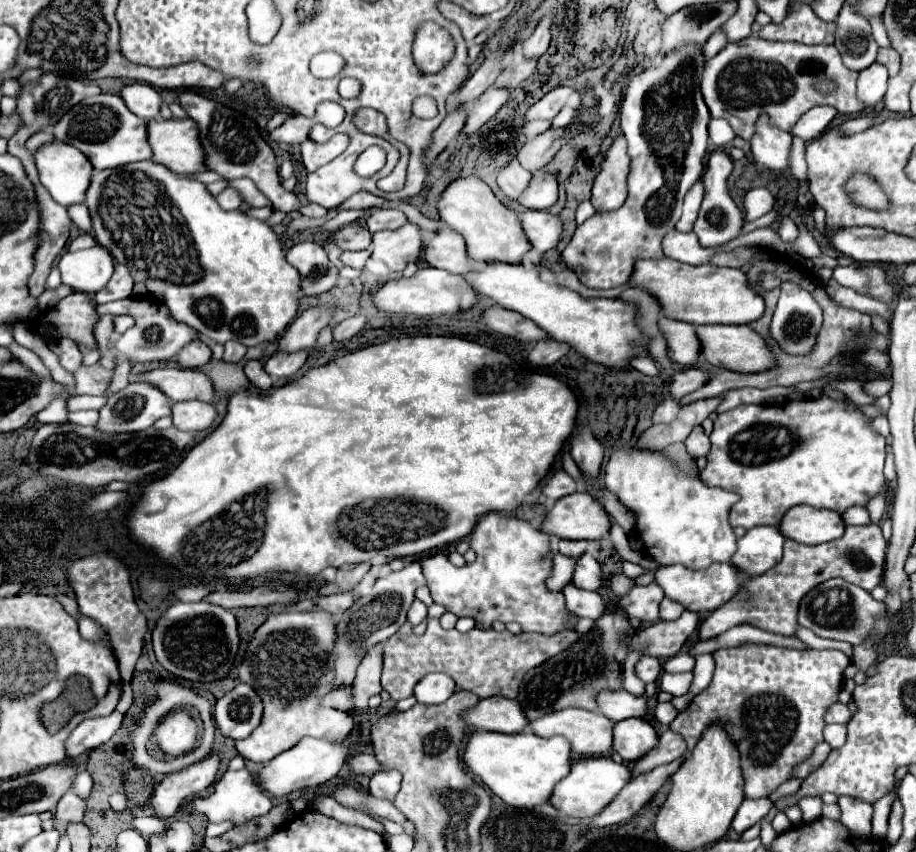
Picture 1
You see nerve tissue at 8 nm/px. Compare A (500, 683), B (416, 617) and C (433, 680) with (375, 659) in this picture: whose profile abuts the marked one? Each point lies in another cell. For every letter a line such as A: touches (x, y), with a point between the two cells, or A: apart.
A: touches (382, 667)
B: apart
C: apart

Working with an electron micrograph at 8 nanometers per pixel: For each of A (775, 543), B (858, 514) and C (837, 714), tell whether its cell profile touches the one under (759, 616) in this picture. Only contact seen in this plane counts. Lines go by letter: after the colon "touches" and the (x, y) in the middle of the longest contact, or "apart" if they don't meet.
A: touches (776, 563)
B: touches (858, 525)
C: apart

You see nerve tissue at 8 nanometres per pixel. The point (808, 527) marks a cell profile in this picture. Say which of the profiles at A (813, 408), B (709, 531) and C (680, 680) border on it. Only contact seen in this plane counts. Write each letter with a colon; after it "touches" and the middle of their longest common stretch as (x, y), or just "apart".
A: touches (810, 506)
B: apart
C: apart

